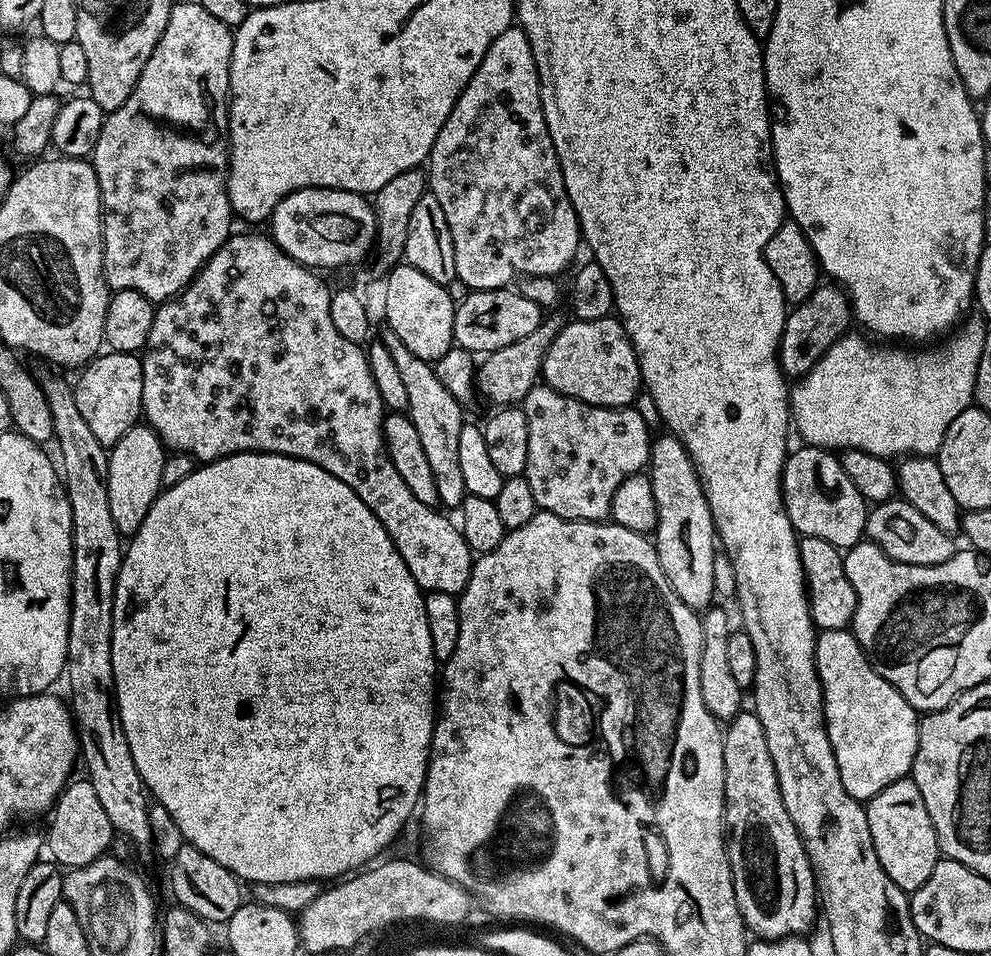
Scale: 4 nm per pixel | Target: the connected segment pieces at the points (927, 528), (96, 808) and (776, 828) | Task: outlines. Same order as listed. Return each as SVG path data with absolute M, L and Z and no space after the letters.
M902 498L881 500L868 513L868 521L864 527L867 539L876 544L892 560L903 564L941 564L951 558L958 550L953 537L949 533L938 530L930 518L918 514L914 506L907 504Z
M86 778L73 779L64 785L64 791L56 797L56 803L50 809L52 821L46 832L46 852L61 869L81 868L94 862L109 851L114 839L112 823L106 818L106 809L98 799L94 786Z
M742 710L733 720L727 721L722 735L724 738L724 831L726 833L730 874L734 882L734 898L738 902L738 910L742 914L747 931L753 937L762 940L781 940L784 936L804 936L807 933L807 928L815 922L816 916L818 920L816 873L812 871L812 863L808 860L808 852L804 848L804 841L800 839L790 814L786 814L786 806L782 802L782 794L778 786L774 762L770 758L770 746L766 746L766 734L762 730L762 722L758 722L755 711Z

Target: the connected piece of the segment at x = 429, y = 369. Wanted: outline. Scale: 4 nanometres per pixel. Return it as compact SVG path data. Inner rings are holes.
M390 330L385 331L382 341L391 357L394 358L403 385L406 386L409 398L406 414L414 422L414 430L418 430L418 439L422 441L422 450L430 462L430 470L438 486L440 504L445 509L459 509L461 502L468 495L466 481L462 479L462 469L458 459L458 434L466 423L466 416L460 409L463 408L461 401L456 400L454 394L450 394L446 386L442 386L442 382L438 382L438 374L429 361L418 358L413 352L406 350L398 334Z

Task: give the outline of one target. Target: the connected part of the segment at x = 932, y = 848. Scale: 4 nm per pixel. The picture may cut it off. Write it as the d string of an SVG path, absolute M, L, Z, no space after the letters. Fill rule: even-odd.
M910 778L895 780L886 786L886 790L867 801L866 807L870 838L874 838L874 850L878 854L878 862L882 862L882 870L886 870L886 874L890 874L904 892L916 892L922 882L934 874L934 866L942 858L940 843L930 822L926 802L922 802L922 794L918 794L918 786Z

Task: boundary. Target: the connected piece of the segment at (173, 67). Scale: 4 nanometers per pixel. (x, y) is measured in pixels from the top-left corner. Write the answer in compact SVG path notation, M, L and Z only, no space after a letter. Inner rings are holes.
M198 2L192 4L173 3L170 18L166 22L166 30L162 30L162 38L158 38L158 46L154 46L154 54L146 62L130 98L118 106L118 110L107 113L104 125L98 134L95 146L92 147L90 163L100 187L100 206L104 218L104 281L112 290L138 290L138 294L153 302L163 302L179 296L194 277L200 273L203 264L223 246L233 231L234 213L228 197L228 158L219 148L225 143L228 134L228 105L230 93L230 62L232 61L233 29L227 28L218 18L213 18L207 10L202 10Z

